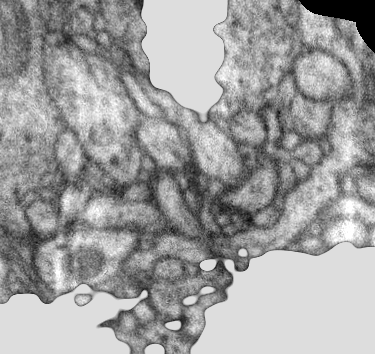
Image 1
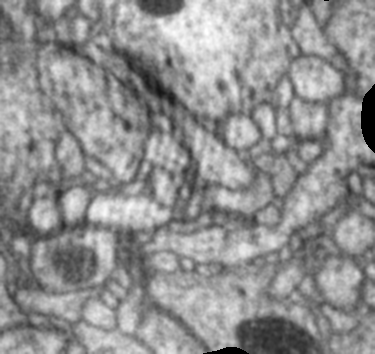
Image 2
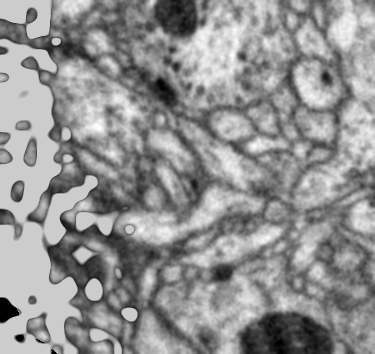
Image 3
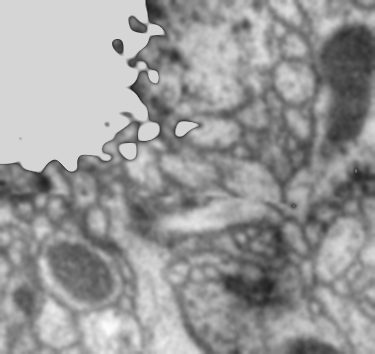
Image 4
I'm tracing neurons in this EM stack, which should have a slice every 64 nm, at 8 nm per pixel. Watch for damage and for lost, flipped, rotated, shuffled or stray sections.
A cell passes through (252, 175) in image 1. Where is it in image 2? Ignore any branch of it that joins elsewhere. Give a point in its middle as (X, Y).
(244, 202)

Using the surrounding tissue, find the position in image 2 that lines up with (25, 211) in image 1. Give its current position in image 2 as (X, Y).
(28, 211)

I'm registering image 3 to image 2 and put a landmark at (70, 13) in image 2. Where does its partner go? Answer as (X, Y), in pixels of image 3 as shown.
(83, 20)

